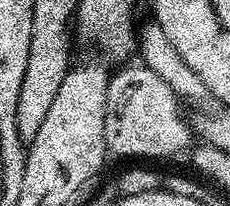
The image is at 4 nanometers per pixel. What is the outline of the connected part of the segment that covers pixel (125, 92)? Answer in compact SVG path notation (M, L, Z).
M135 63L136 65L129 64L127 67L120 67L117 73L113 72L108 78L108 90L106 91L106 115L108 118L104 120L104 148L109 154L117 153L120 157L172 157L175 153L180 153L184 148L187 150L188 145L188 133L190 137L190 125L186 120L184 121L184 113L182 108L182 102L177 97L176 92L170 87L166 87L166 82L163 79L158 79L158 75L154 75L154 71L150 71L142 63Z

